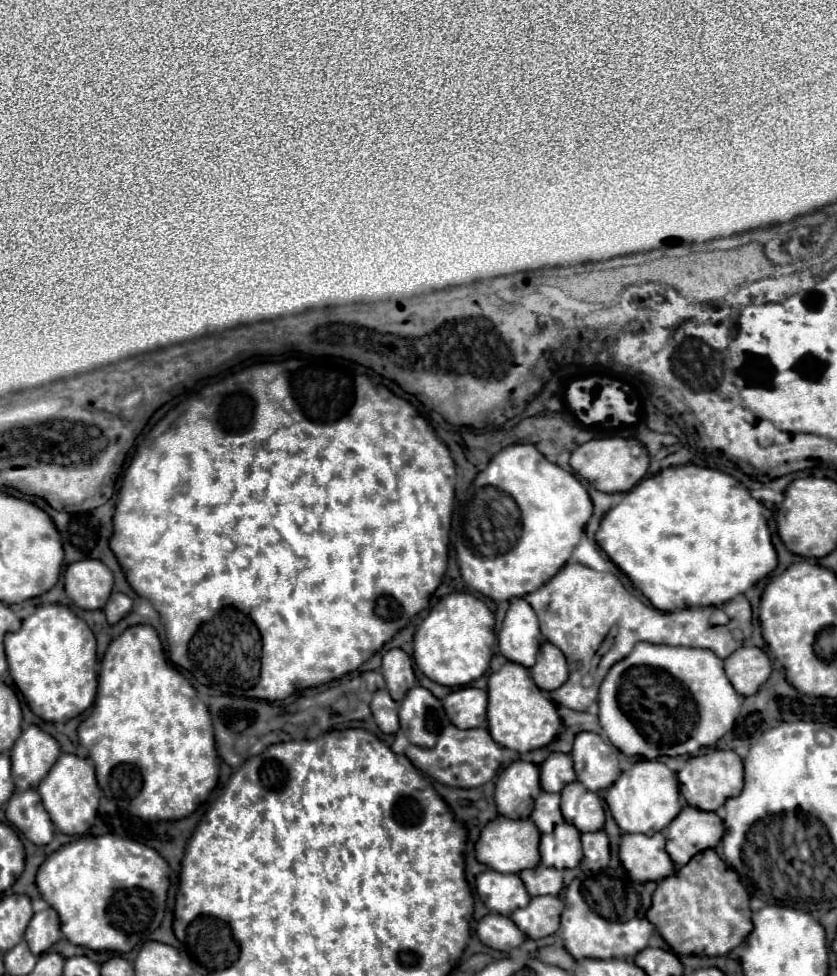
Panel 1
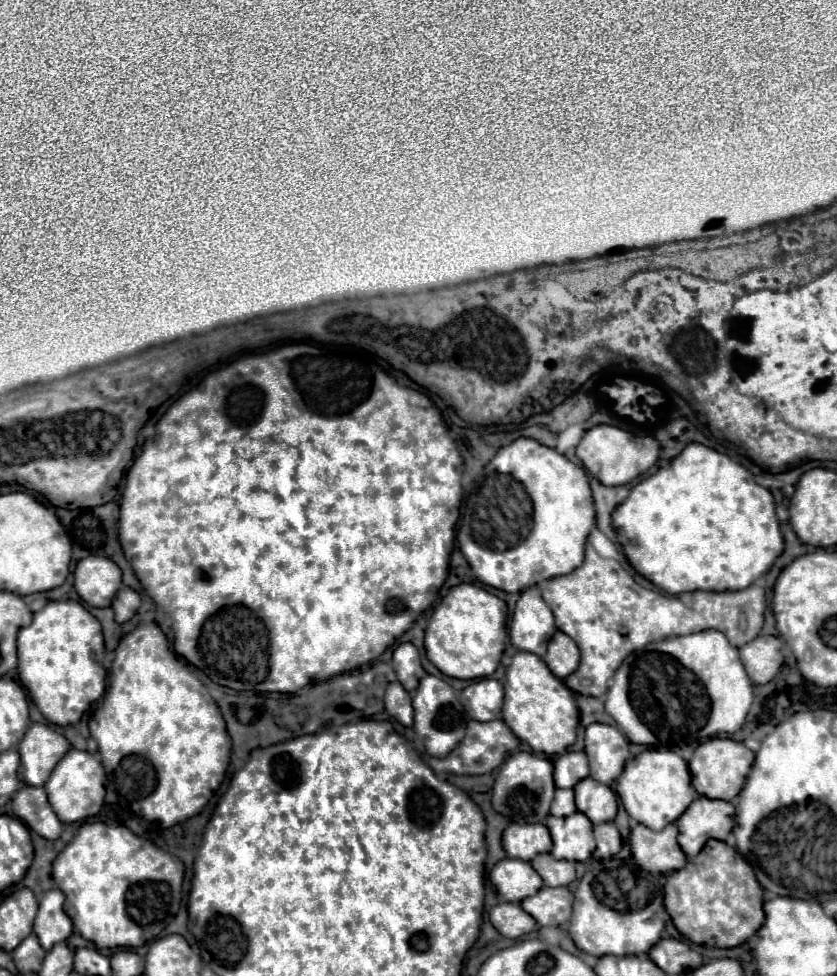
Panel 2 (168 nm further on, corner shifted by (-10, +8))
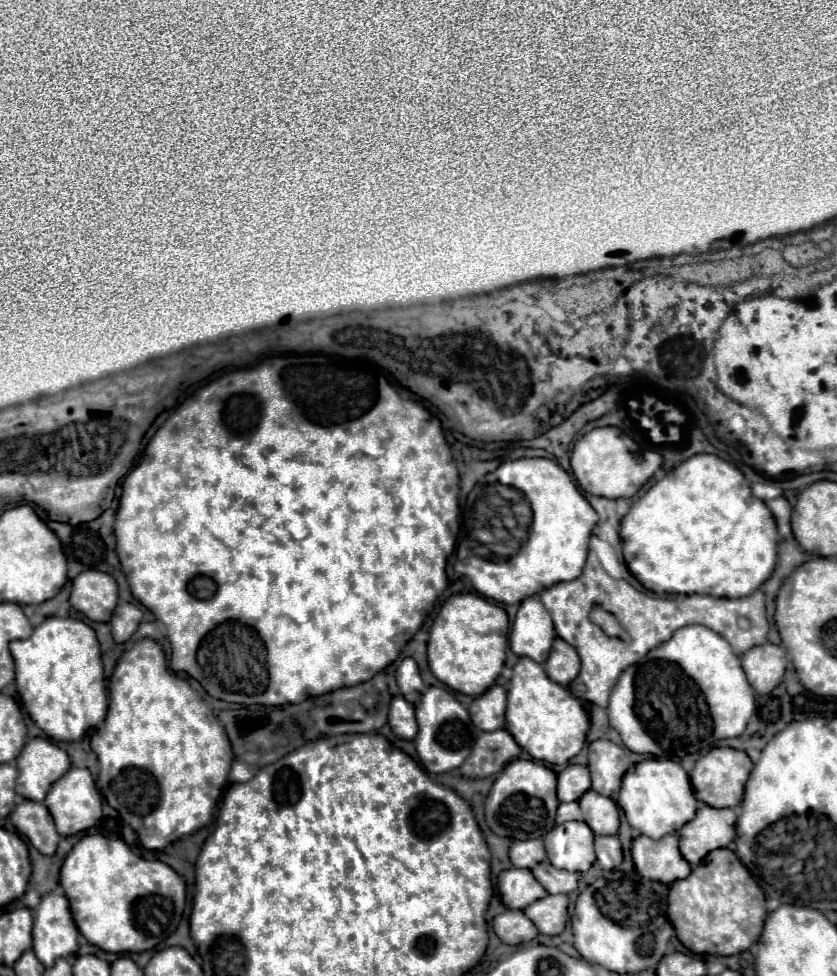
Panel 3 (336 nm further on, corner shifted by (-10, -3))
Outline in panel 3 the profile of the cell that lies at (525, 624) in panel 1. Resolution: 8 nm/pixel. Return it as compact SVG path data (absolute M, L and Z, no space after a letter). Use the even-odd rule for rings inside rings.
M527 597L517 611L509 645L519 657L531 657L537 663L545 663L555 639L553 621L539 597Z

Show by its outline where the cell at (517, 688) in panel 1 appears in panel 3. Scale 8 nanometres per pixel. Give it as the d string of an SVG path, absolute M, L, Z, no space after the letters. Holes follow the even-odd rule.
M521 657L513 667L513 677L507 691L507 729L533 759L565 765L585 747L589 715L581 701L573 697L567 687L551 681L539 663Z

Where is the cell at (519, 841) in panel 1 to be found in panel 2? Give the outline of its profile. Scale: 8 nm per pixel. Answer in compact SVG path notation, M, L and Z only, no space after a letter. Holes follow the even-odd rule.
M509 824L501 836L503 850L509 858L533 860L537 854L551 850L551 836L545 824Z

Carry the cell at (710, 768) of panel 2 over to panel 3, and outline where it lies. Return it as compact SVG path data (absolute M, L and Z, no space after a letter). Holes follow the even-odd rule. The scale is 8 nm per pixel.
M715 747L697 761L691 773L695 797L711 807L737 807L743 799L745 781L749 779L751 769L753 769L753 761L745 751L731 749L731 747Z

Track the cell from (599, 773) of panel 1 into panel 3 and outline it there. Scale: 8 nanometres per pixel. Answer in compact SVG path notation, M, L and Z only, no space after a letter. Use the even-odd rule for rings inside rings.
M597 739L589 745L589 771L593 779L593 791L613 797L621 787L621 777L627 767L629 761L619 745L605 739Z

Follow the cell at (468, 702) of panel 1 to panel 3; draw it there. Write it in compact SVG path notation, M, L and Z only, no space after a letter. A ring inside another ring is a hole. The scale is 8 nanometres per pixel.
M493 685L483 695L473 699L469 715L475 727L479 727L481 731L495 731L505 727L505 707L507 707L505 687Z

